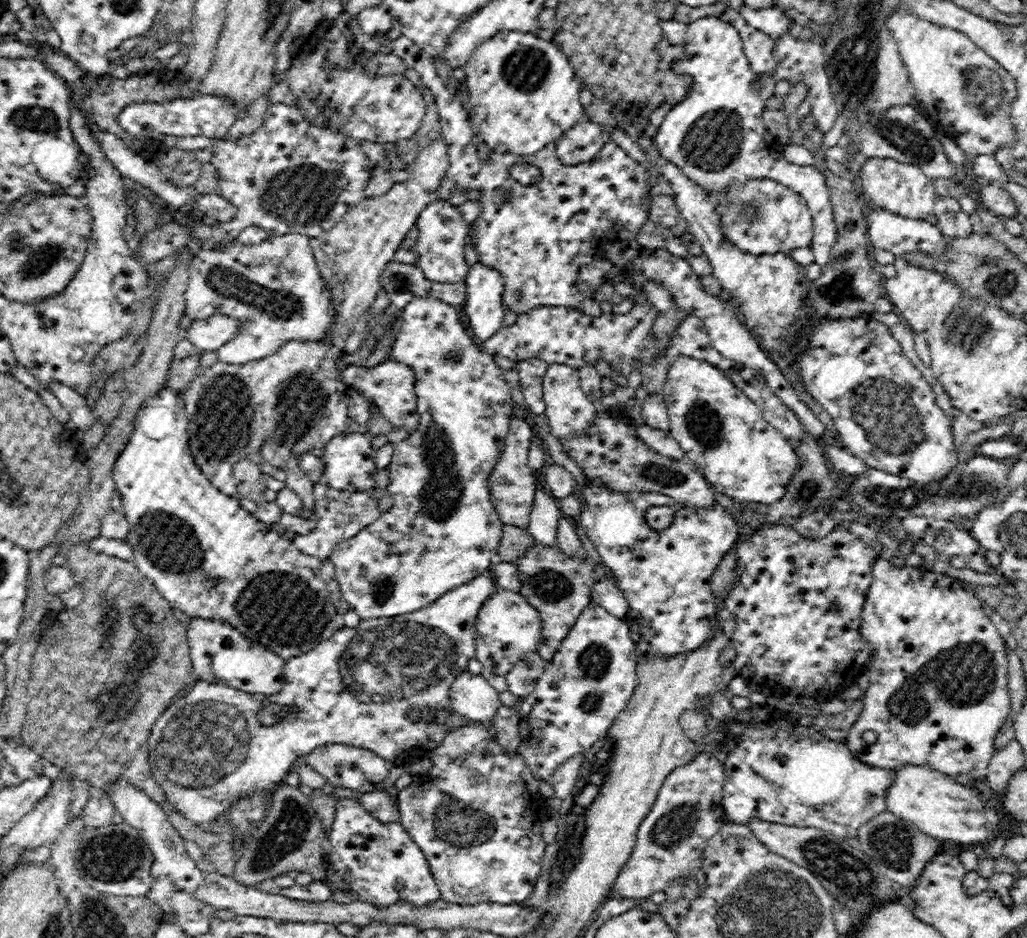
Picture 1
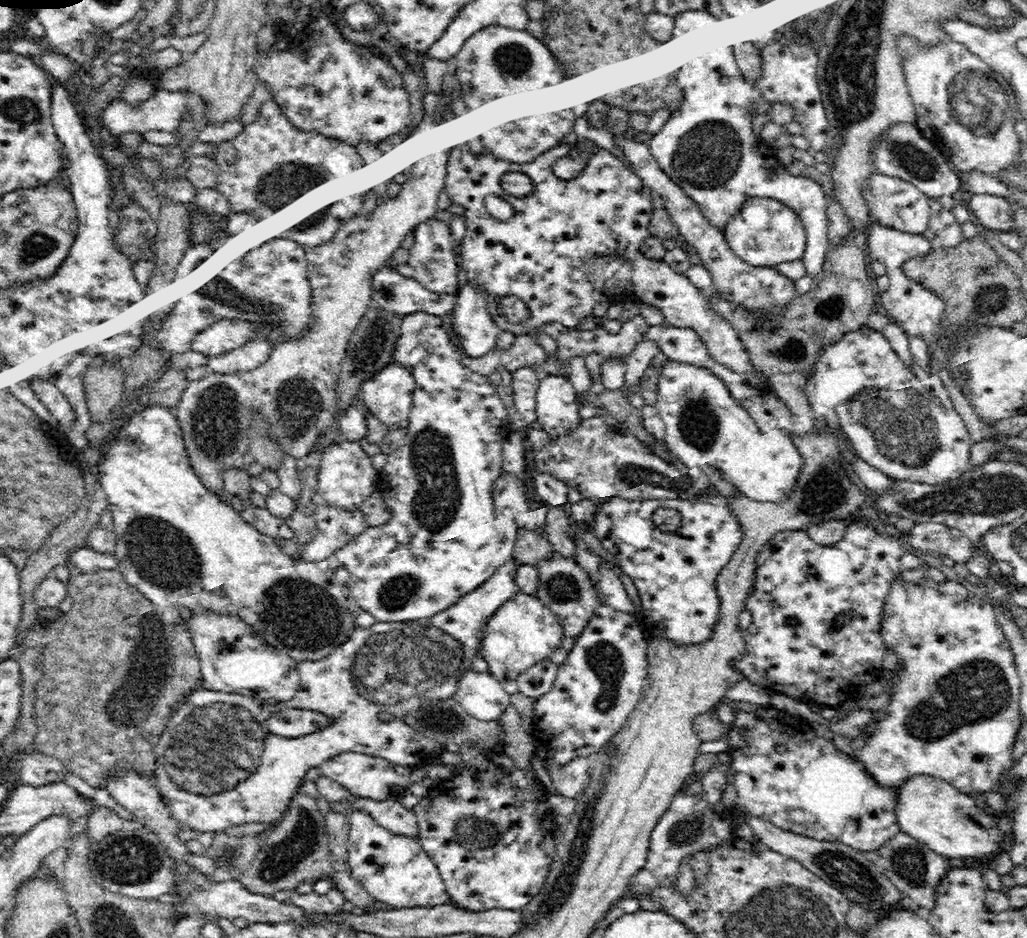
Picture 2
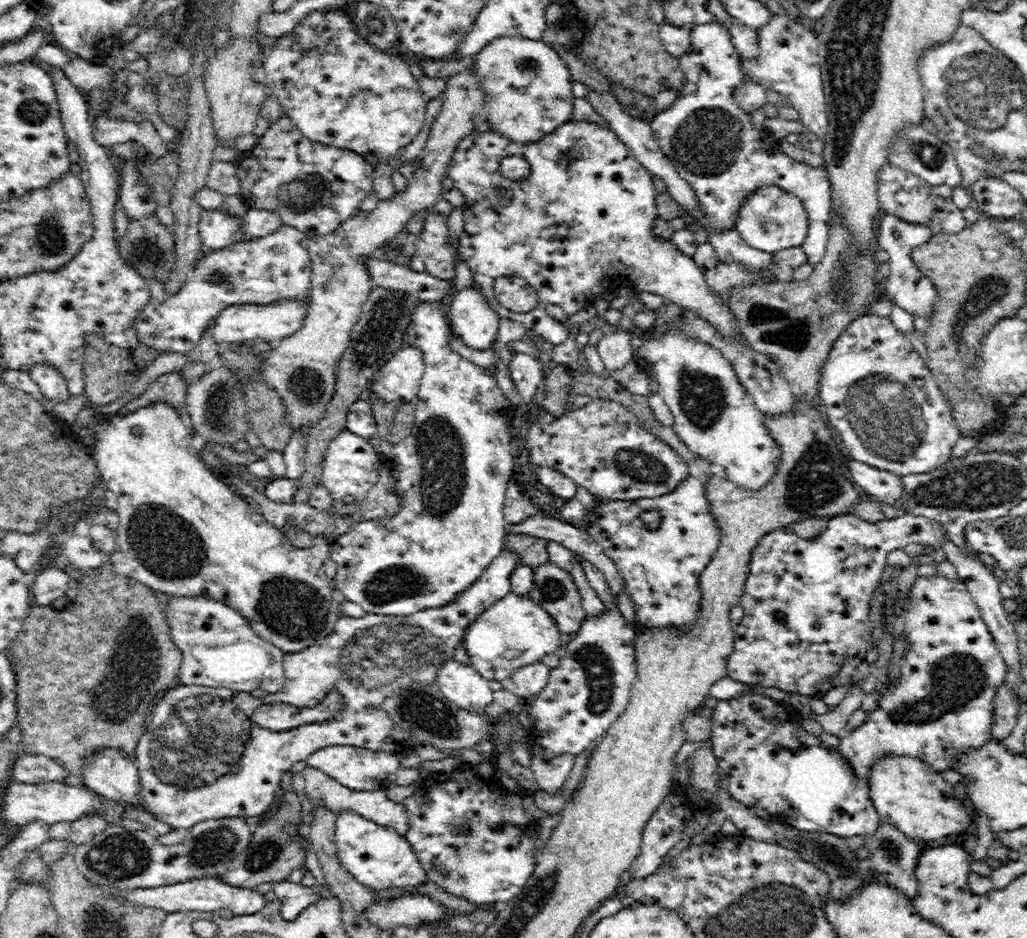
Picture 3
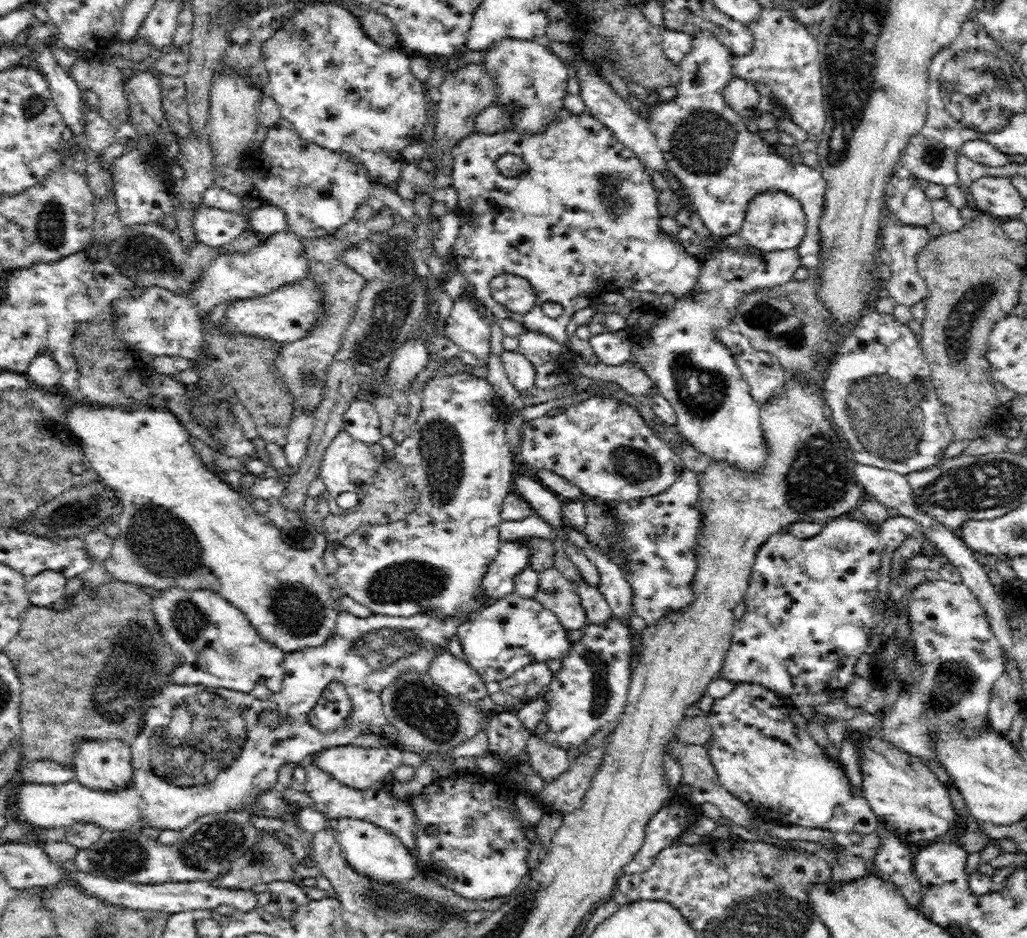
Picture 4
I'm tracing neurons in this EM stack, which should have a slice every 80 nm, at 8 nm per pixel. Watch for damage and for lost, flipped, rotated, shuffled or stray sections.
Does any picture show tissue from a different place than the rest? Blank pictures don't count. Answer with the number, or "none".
none

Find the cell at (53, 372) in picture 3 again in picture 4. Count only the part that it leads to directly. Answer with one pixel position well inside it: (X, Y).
(44, 372)

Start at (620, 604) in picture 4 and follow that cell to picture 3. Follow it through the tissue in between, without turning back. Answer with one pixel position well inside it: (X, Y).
(579, 542)

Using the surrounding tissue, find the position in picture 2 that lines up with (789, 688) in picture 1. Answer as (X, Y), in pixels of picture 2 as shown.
(803, 695)

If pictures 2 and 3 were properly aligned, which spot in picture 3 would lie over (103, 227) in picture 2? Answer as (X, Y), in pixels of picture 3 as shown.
(115, 231)

